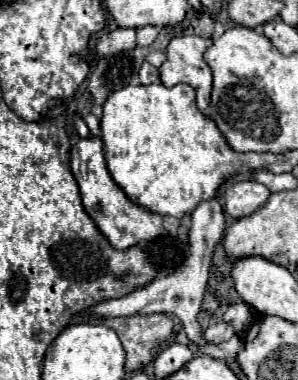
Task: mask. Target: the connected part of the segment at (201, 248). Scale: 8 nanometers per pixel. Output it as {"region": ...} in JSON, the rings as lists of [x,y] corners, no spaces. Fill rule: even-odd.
{"region":[[[218,198],[208,200],[208,202],[200,202],[198,208],[192,212],[192,226],[190,226],[190,248],[186,254],[186,260],[180,268],[176,268],[174,272],[166,274],[162,280],[152,280],[150,284],[146,284],[144,288],[138,288],[122,298],[110,298],[110,300],[102,300],[90,308],[84,308],[82,314],[84,316],[96,316],[96,318],[126,318],[126,316],[148,316],[148,314],[176,314],[186,330],[188,340],[192,340],[198,346],[200,354],[212,356],[216,360],[228,360],[234,362],[236,356],[242,352],[242,342],[238,336],[232,336],[228,340],[228,344],[220,344],[220,346],[212,346],[210,342],[204,340],[200,324],[196,320],[198,312],[200,312],[200,304],[204,298],[204,290],[208,284],[208,268],[212,262],[212,252],[214,246],[218,244],[218,240],[224,234],[224,212],[222,206],[218,204]]]}

